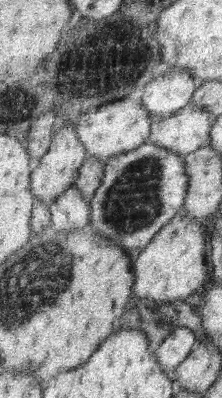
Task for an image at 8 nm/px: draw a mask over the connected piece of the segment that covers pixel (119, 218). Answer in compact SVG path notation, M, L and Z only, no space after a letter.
M147 142L131 152L123 152L106 162L103 184L92 198L90 224L97 234L121 244L136 254L149 246L157 233L182 213L189 192L185 157L173 150Z

